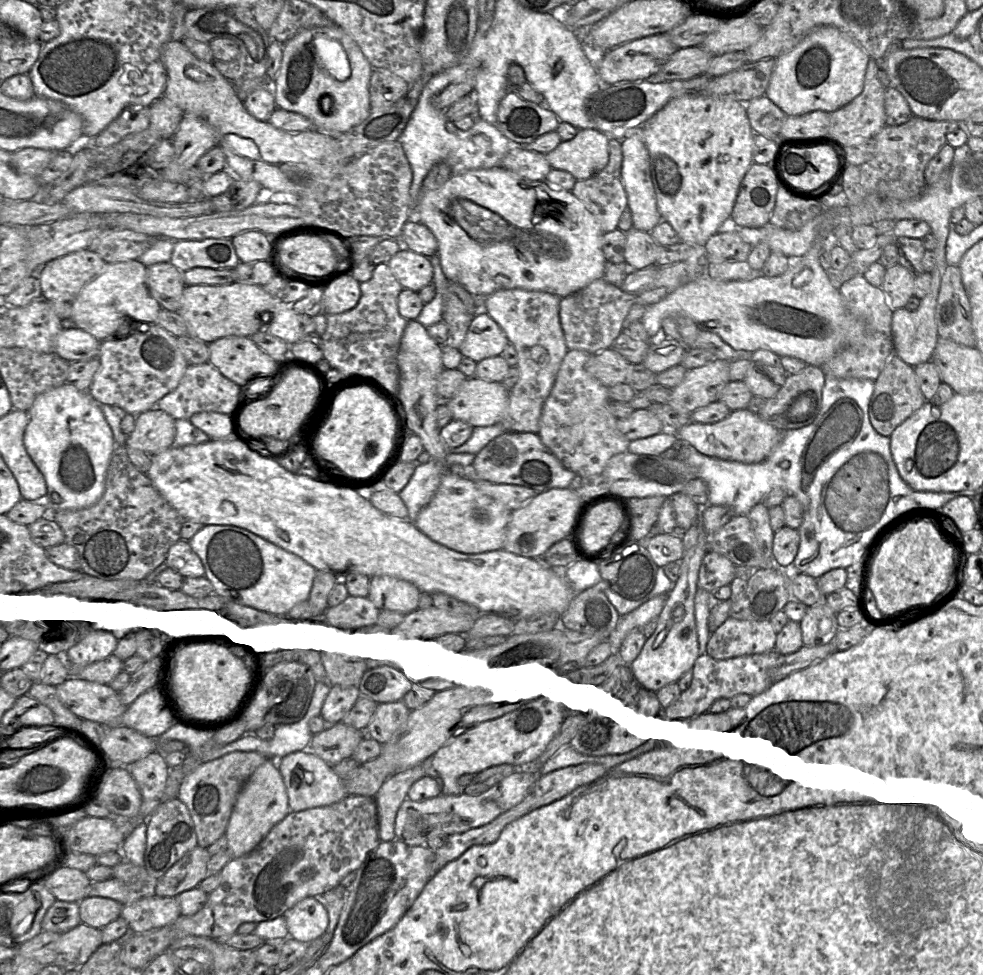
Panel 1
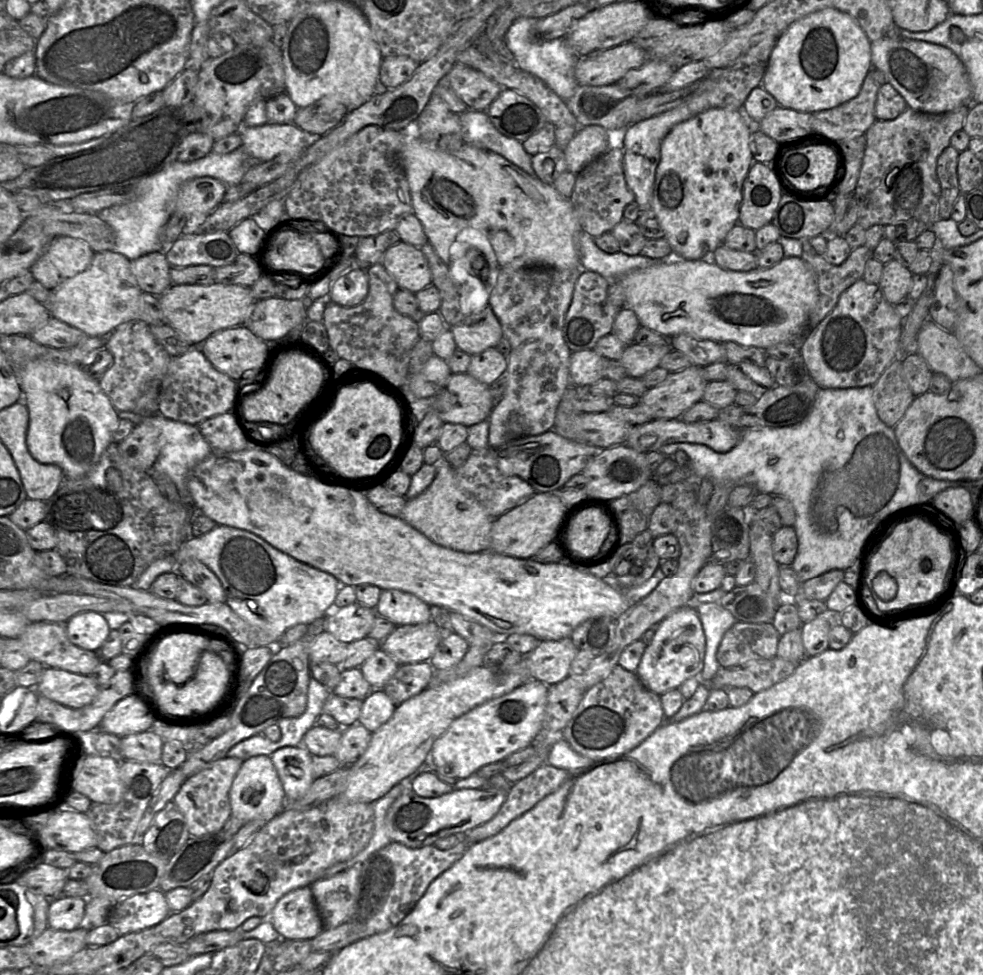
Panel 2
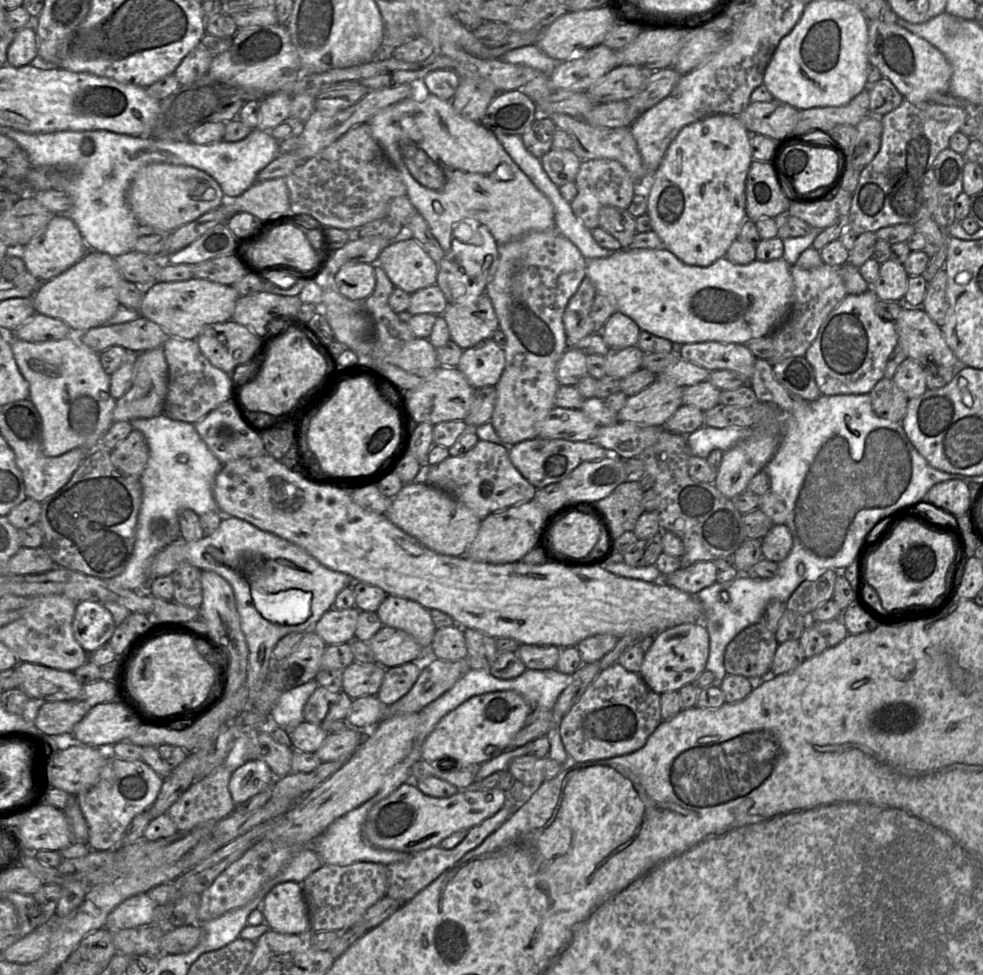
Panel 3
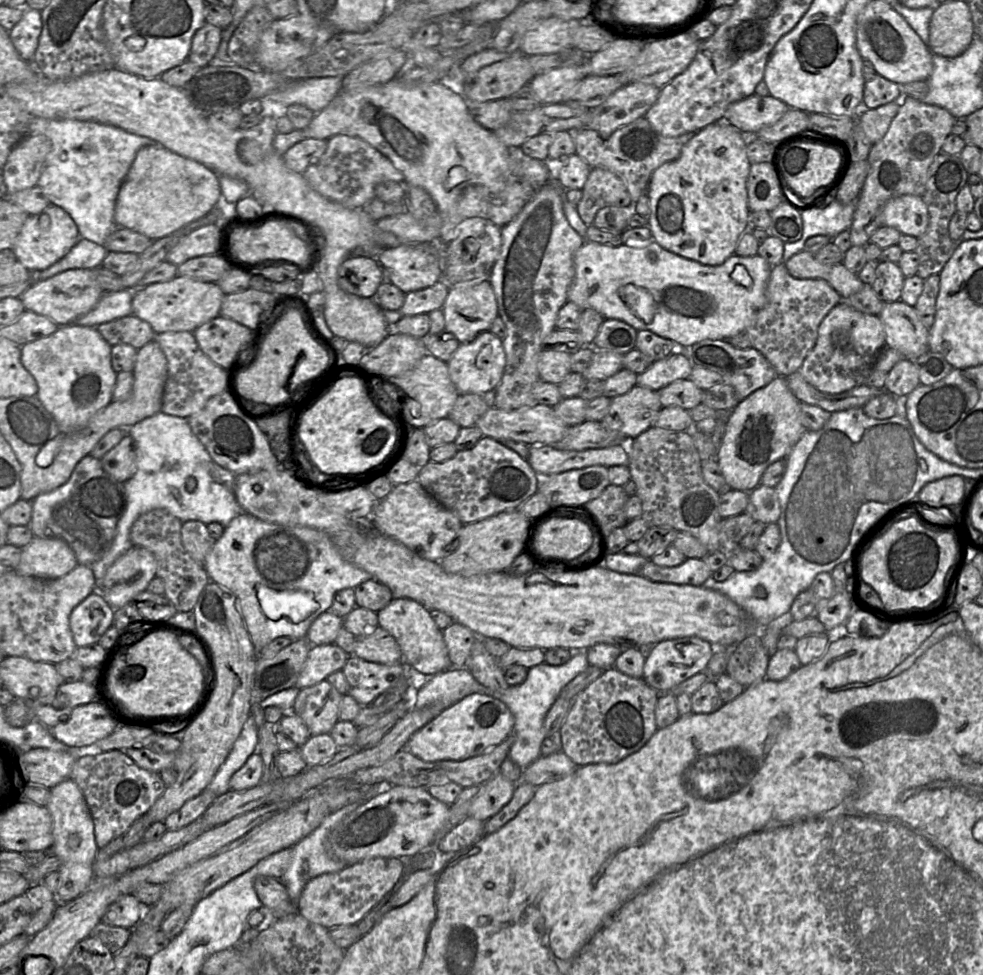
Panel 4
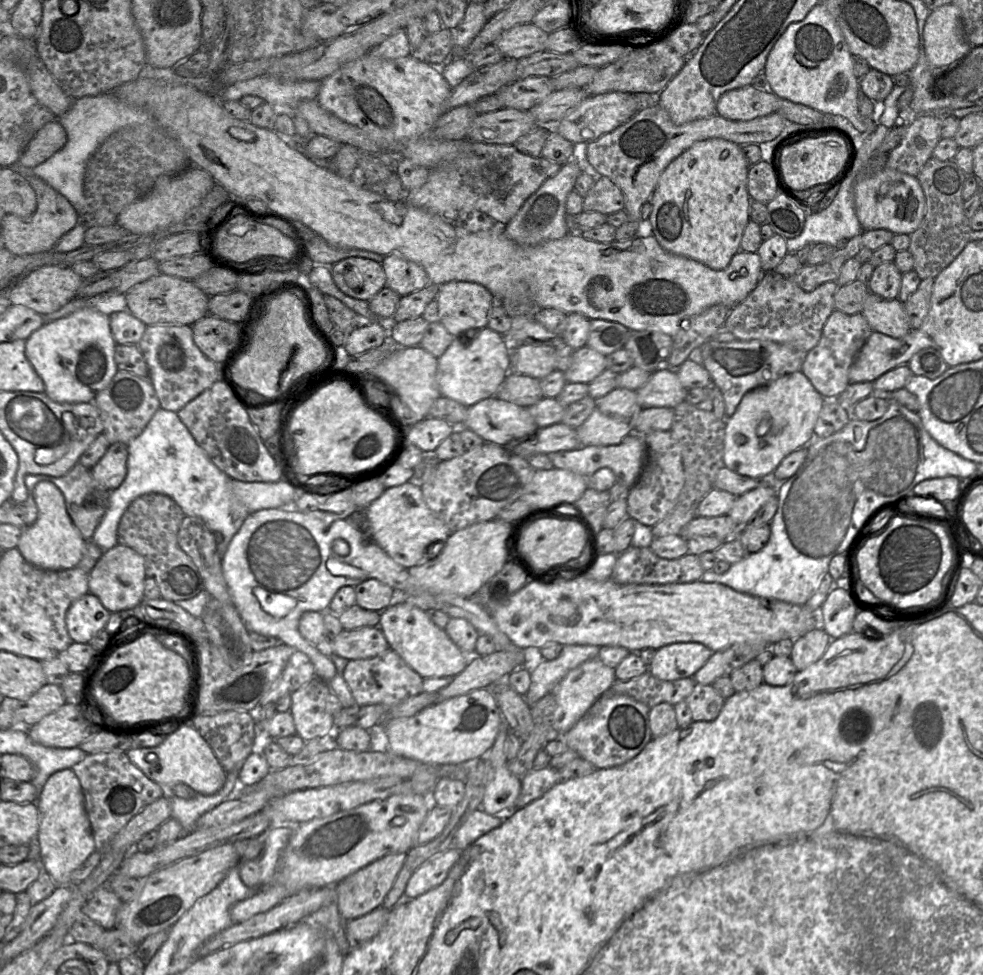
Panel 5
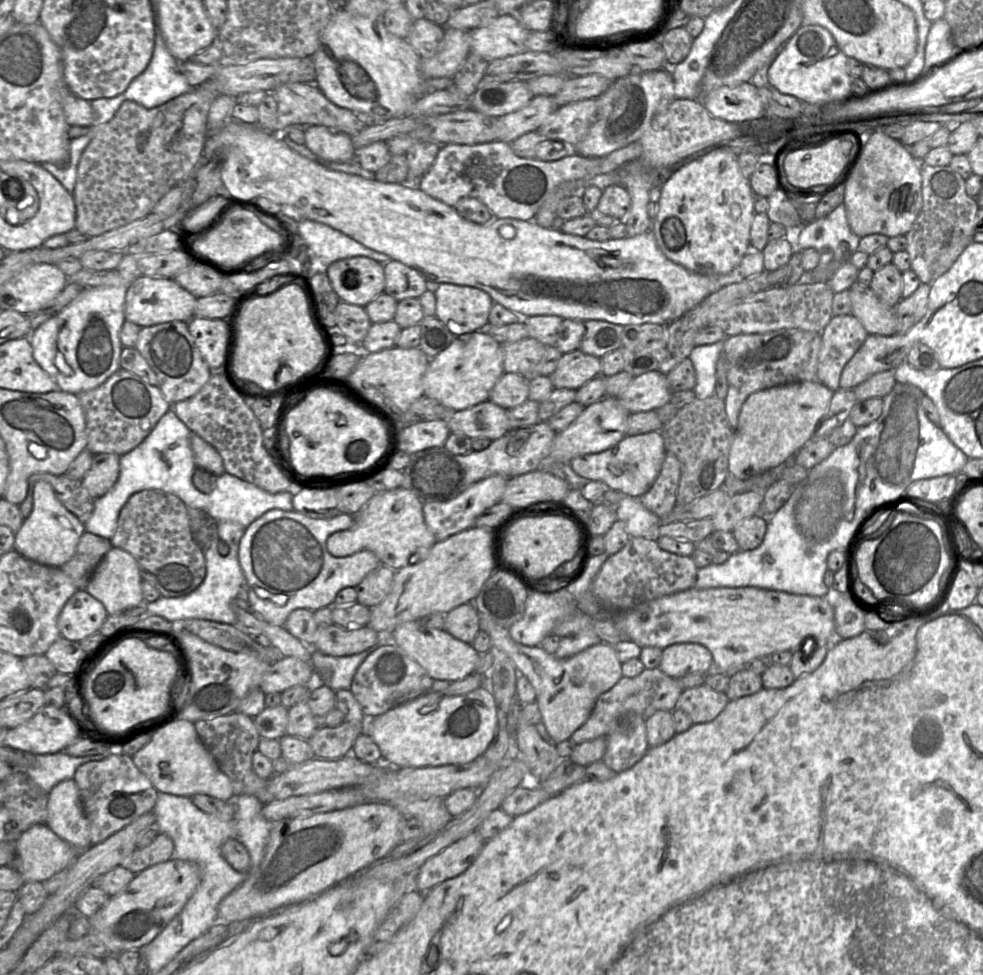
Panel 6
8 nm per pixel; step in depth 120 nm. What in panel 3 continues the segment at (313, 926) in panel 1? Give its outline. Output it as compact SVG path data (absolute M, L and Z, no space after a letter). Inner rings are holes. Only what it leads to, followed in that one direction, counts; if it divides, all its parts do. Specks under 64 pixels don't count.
M301 883L276 884L262 902L264 922L274 931L301 934L312 931Z

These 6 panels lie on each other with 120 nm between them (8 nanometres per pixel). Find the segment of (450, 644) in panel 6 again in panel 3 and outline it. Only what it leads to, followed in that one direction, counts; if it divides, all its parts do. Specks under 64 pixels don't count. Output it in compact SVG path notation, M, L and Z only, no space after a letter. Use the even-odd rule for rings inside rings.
M388 595L378 607L376 613L383 626L397 628L412 635L425 650L429 650L430 659L430 646L437 628L428 609L416 601Z

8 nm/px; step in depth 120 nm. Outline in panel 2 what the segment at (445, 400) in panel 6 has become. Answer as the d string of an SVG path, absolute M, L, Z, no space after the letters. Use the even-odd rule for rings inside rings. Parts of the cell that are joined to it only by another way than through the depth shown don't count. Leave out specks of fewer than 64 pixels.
M489 348L481 354L471 356L467 373L479 382L490 386L504 376L506 369L507 360L497 348Z

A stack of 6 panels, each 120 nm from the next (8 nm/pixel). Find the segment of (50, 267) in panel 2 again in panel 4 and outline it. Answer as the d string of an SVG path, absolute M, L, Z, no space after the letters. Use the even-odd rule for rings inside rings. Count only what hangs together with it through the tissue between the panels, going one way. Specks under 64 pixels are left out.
M55 204L42 213L28 215L12 247L17 260L30 271L40 271L63 258L80 239L79 229L70 214Z

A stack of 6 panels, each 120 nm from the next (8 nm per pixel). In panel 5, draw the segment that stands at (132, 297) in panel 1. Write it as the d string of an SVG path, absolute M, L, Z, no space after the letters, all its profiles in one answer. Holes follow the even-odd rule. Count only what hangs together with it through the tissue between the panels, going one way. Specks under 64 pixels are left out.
M44 265L33 269L4 294L12 305L23 305L47 315L75 298L82 281L68 265Z

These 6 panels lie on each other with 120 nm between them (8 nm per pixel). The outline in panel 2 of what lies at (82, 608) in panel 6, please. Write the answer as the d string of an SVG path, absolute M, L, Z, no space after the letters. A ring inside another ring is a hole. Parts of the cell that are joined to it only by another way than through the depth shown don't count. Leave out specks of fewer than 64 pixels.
M93 611L76 614L65 625L69 641L92 652L99 651L111 631L103 615Z

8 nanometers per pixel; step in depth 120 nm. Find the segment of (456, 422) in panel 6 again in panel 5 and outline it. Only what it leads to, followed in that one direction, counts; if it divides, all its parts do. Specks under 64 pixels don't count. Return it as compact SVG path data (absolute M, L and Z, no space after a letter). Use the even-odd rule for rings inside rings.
M495 396L469 407L462 427L472 430L487 443L500 446L529 438L539 429L528 407Z

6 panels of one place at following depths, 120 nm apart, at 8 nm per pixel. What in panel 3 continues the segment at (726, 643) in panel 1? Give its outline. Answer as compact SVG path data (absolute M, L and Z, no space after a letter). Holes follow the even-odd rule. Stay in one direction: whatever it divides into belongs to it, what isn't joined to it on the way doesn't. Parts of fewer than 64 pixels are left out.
M761 621L746 627L725 649L724 667L727 674L741 675L753 681L770 676L778 644L775 633Z

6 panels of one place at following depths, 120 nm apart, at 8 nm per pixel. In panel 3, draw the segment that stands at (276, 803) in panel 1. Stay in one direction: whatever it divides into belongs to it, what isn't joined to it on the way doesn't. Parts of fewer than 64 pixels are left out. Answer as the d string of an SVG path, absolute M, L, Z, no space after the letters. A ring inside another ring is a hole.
M261 759L251 760L231 775L229 791L236 806L241 805L274 783L274 774Z

